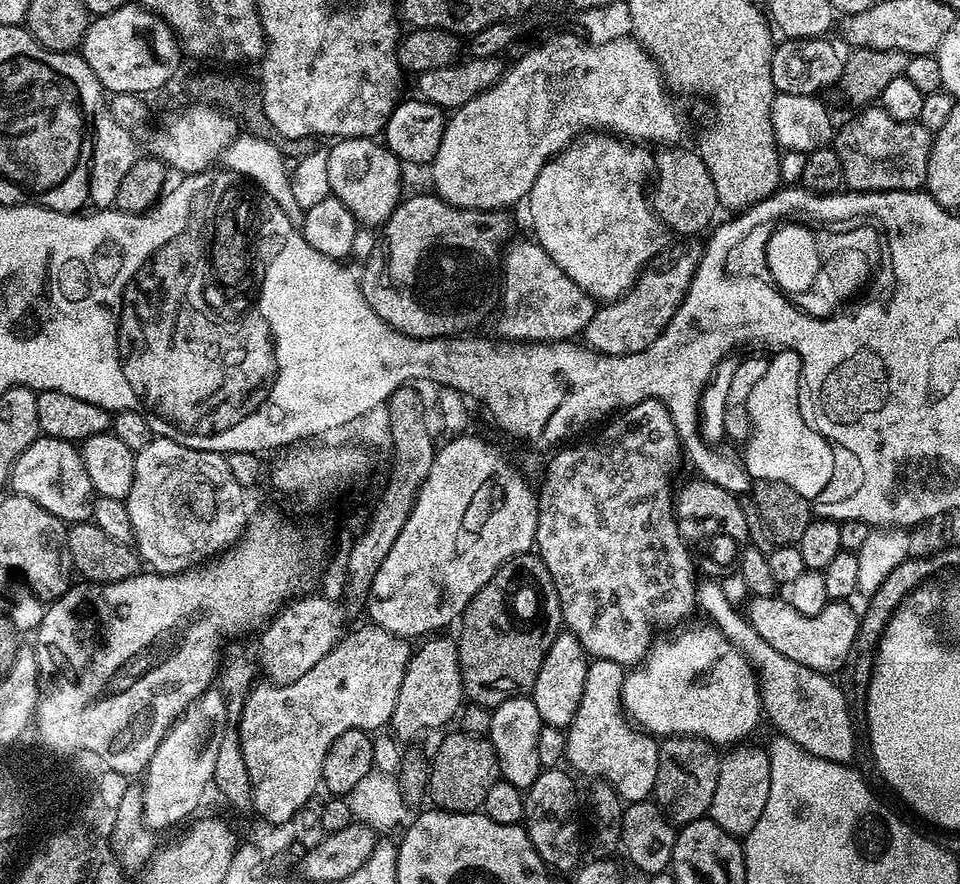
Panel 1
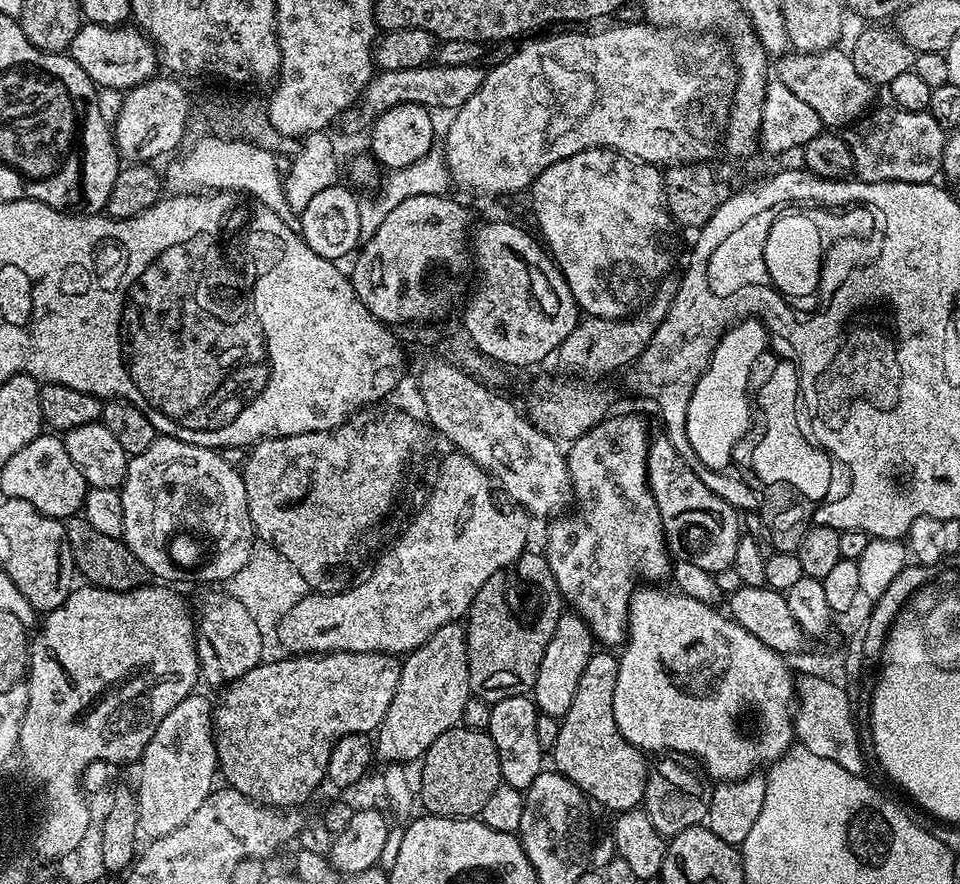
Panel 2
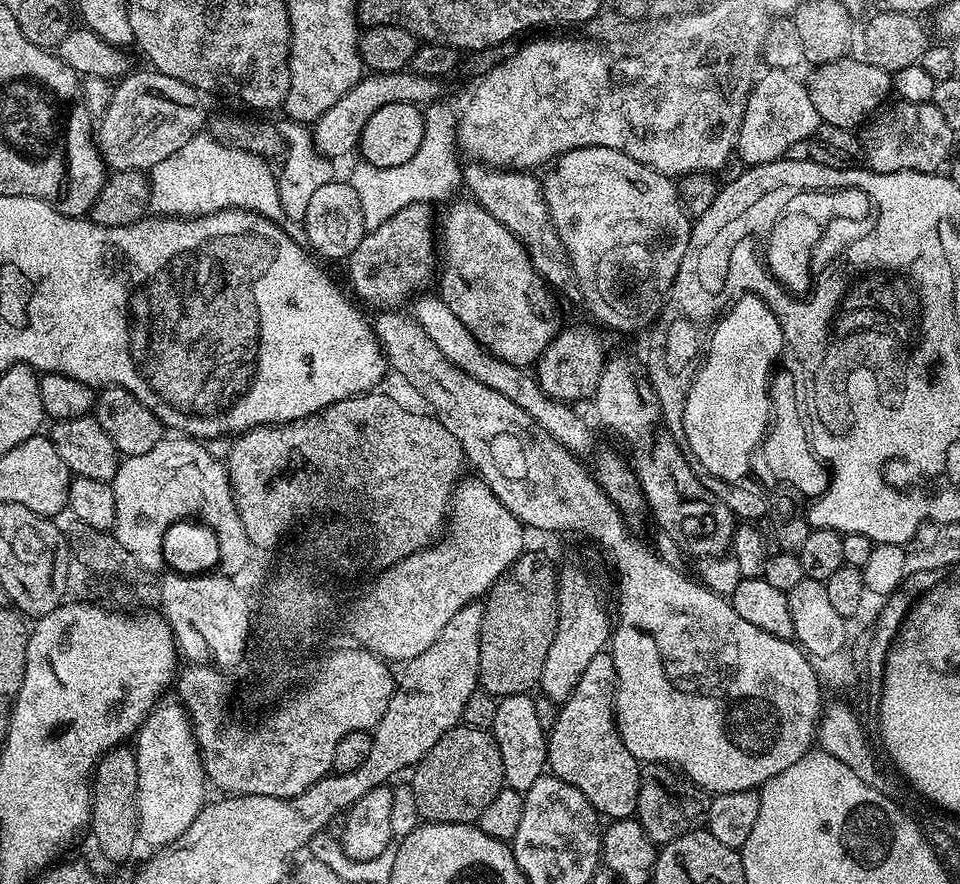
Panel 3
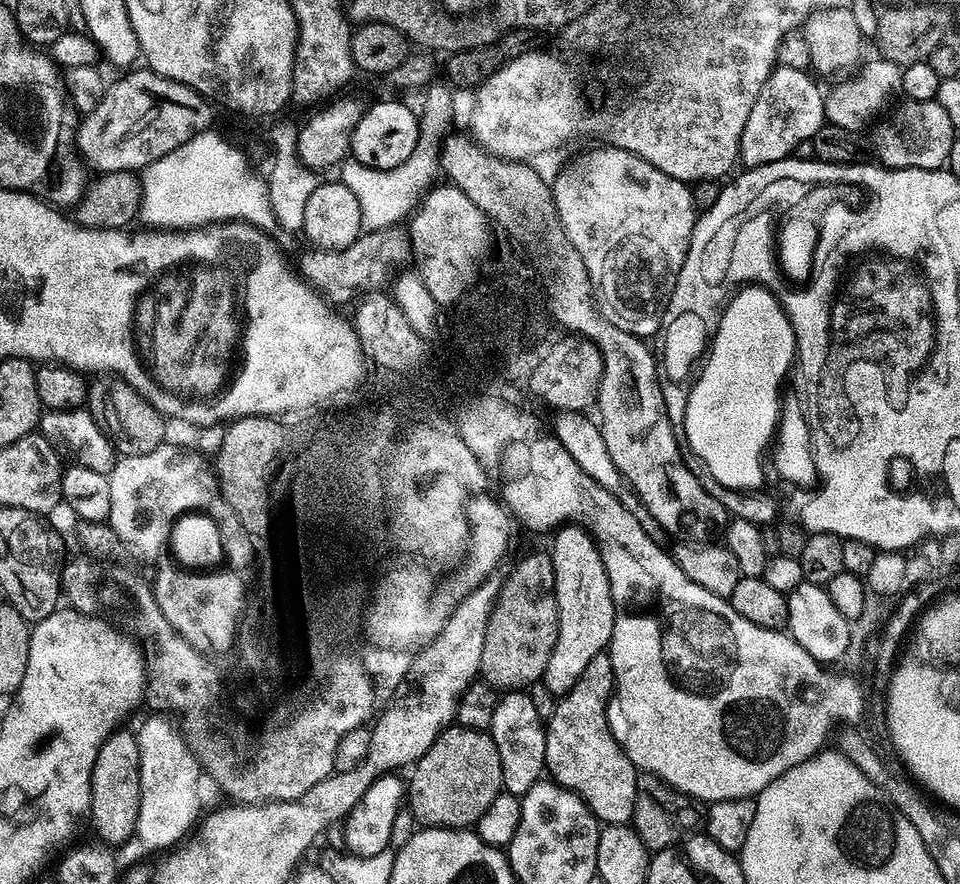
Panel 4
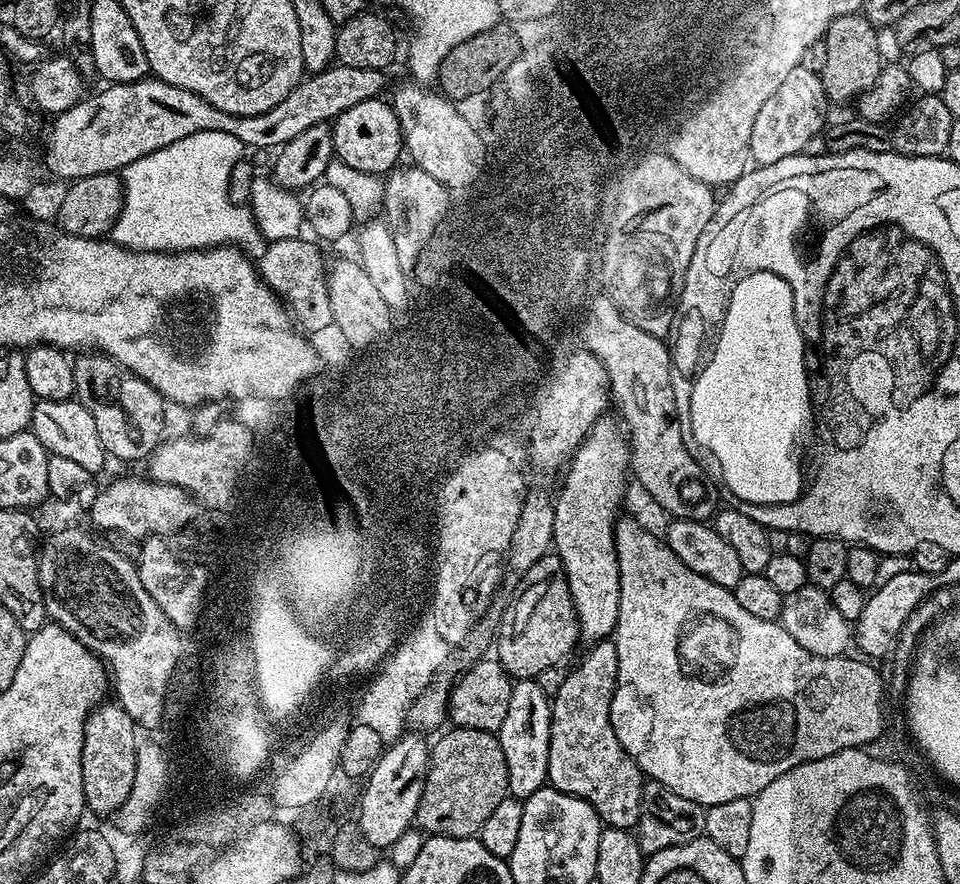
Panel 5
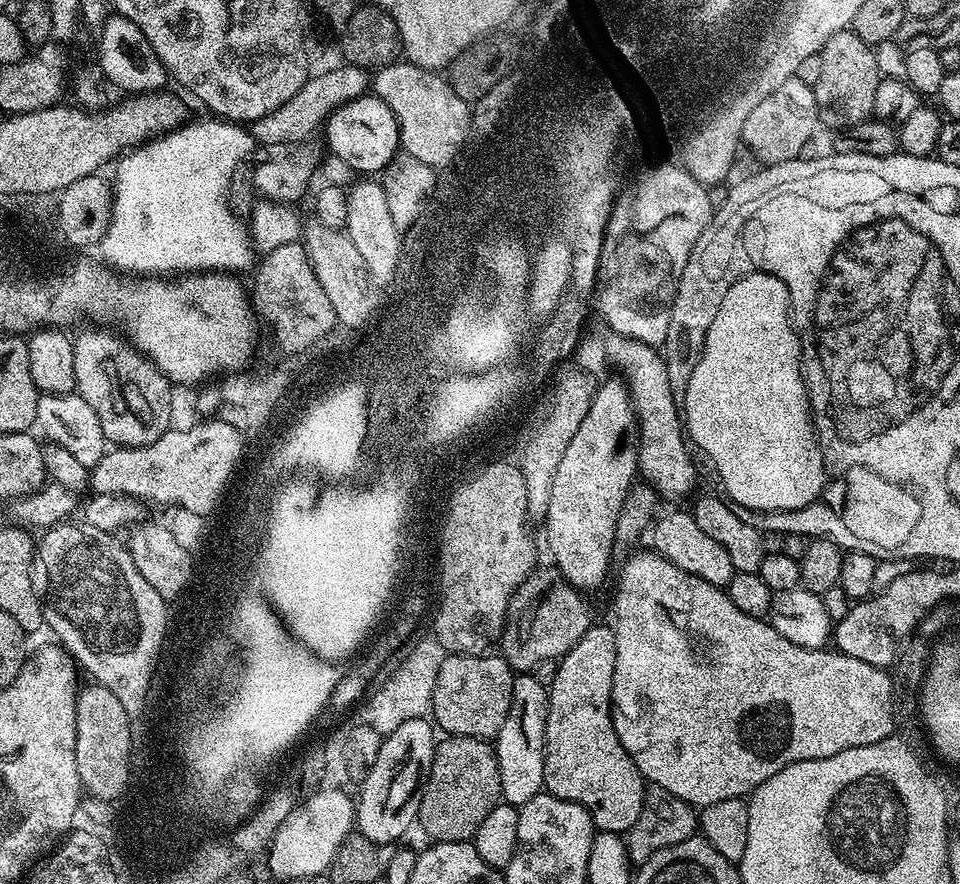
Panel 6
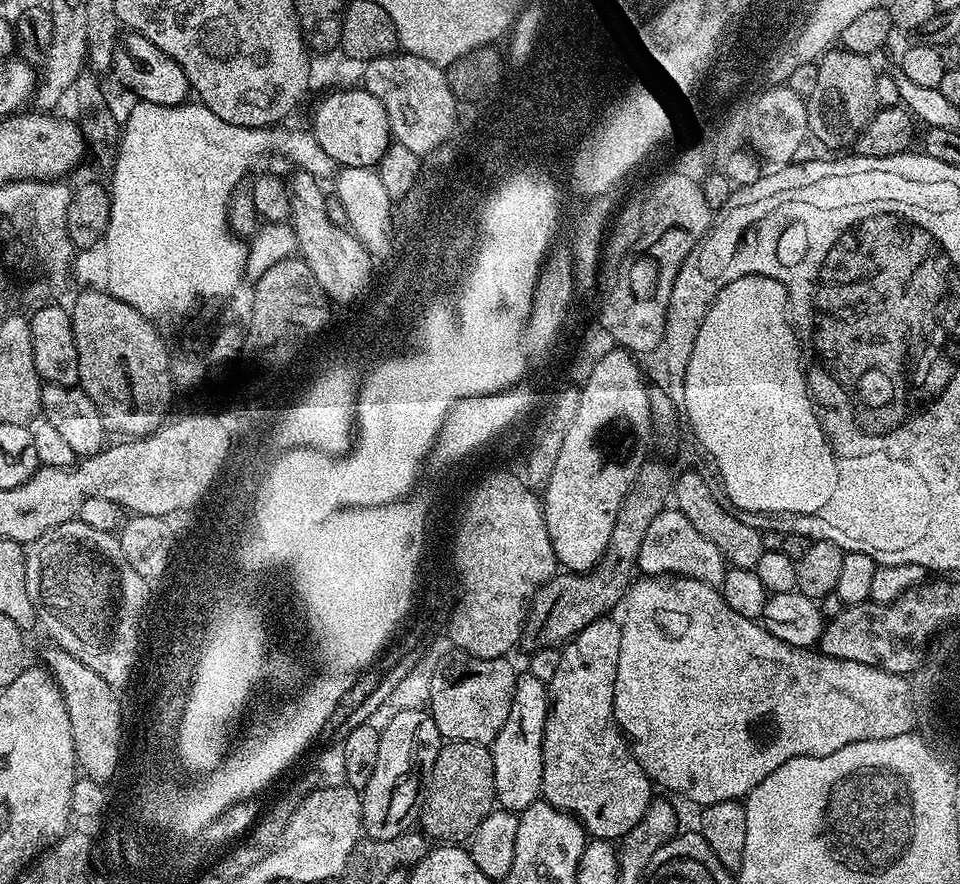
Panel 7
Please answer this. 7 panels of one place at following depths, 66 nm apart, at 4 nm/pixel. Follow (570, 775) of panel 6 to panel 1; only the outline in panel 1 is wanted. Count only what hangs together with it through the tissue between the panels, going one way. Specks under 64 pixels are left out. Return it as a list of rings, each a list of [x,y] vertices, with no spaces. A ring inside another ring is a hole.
[[[593,659],[586,670],[586,686],[582,686],[582,702],[578,714],[566,729],[567,763],[572,763],[584,776],[603,781],[616,789],[620,799],[628,804],[647,800],[656,791],[660,745],[657,737],[636,727],[628,719],[622,702],[625,665],[609,660]]]

